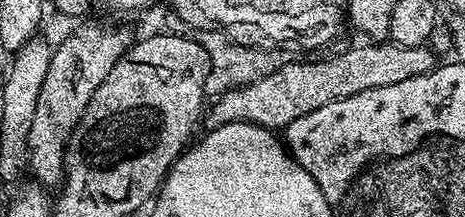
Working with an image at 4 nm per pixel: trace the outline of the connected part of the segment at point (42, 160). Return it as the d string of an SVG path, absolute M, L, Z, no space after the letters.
M92 22L89 26L78 27L60 47L57 45L53 49L28 141L28 170L39 185L53 188L63 183L64 153L86 112L86 104L90 104L90 96L98 92L98 84L110 76L110 68L118 64L133 42L134 37L124 26L103 26L100 22Z

